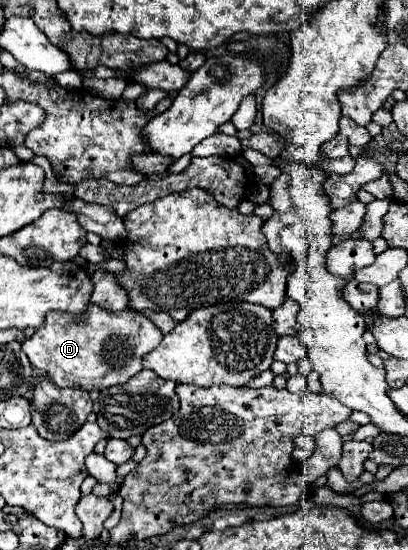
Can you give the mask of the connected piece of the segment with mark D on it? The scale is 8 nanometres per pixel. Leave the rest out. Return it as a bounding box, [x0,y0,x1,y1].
[23,303,161,391]

